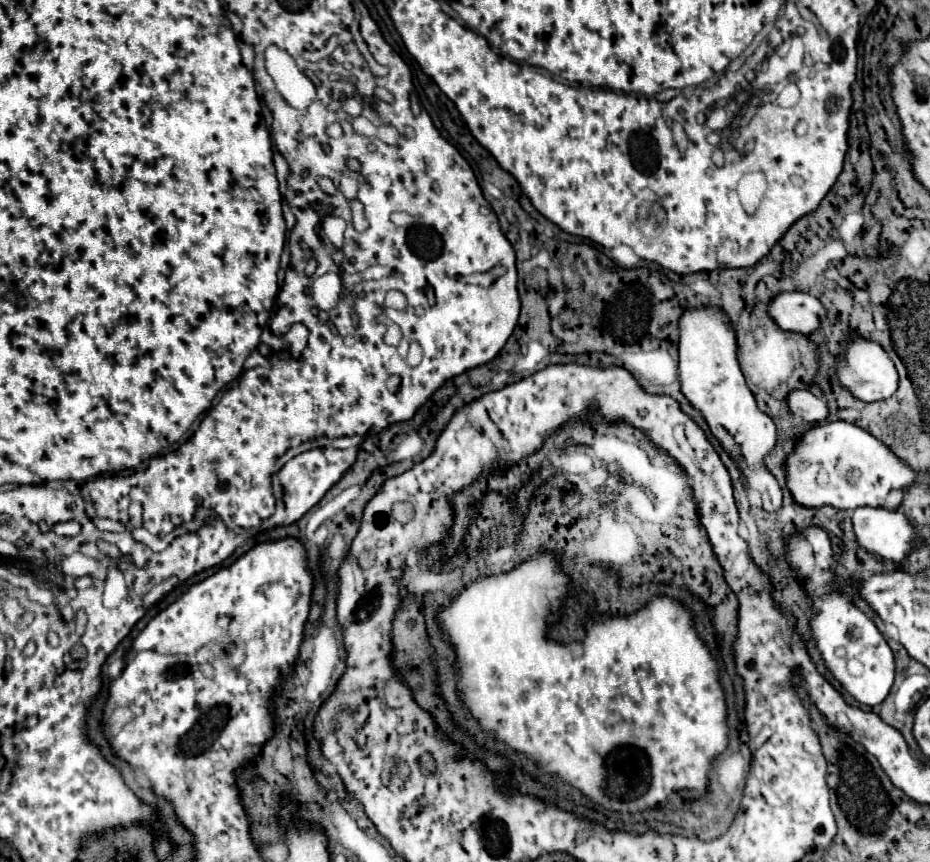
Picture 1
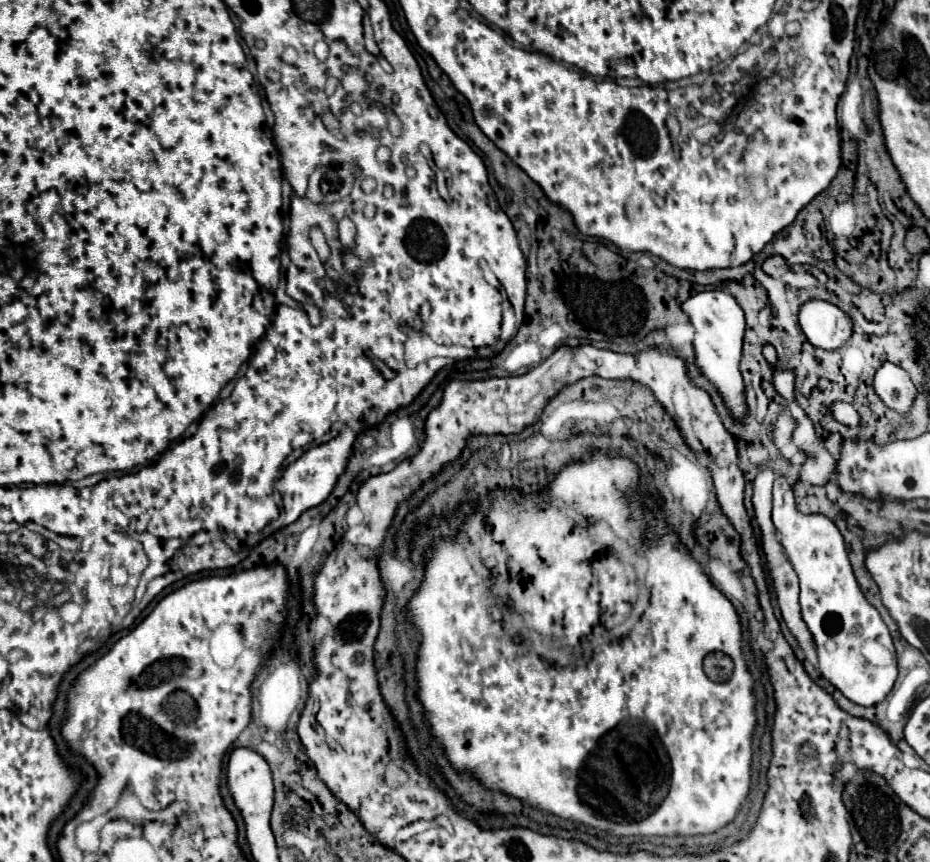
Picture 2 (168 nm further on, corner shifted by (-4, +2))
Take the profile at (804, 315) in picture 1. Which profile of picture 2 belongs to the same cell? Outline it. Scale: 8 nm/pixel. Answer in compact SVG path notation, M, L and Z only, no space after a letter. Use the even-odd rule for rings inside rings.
M809 300L803 304L799 324L807 340L823 350L837 350L853 334L851 318L841 308L823 300Z

